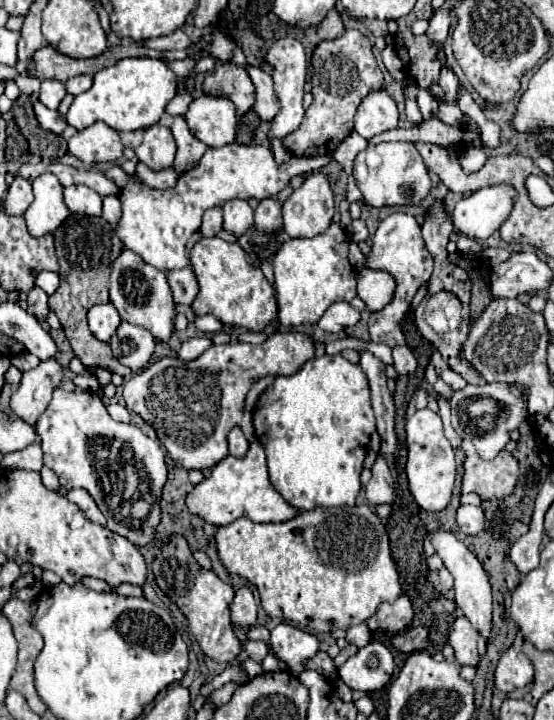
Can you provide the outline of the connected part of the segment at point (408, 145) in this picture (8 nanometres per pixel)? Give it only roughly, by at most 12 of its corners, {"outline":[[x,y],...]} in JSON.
{"outline":[[414,142],[370,144],[354,158],[362,194],[392,194],[378,208],[428,196]]}

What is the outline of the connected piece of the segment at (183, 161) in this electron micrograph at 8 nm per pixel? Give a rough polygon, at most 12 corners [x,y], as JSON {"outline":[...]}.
{"outline":[[174,118],[178,146],[174,170],[192,170],[208,148],[190,134],[184,118]]}

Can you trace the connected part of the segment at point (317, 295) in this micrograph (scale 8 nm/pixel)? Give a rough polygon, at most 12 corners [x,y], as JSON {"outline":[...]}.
{"outline":[[340,222],[272,258],[284,326],[356,296]]}

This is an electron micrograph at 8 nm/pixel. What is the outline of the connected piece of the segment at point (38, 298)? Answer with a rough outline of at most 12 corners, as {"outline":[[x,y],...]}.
{"outline":[[34,286],[28,292],[28,312],[46,320],[48,296]]}

